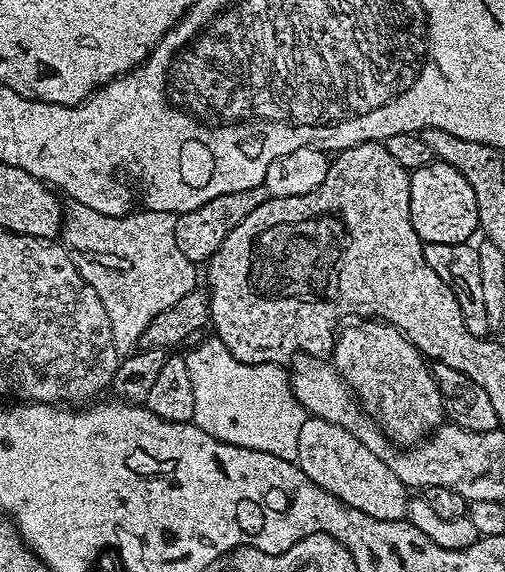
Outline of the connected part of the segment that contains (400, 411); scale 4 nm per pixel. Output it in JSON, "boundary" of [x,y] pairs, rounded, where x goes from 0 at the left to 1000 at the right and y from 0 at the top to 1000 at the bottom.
{"boundary":[[[701,559],[691,566],[679,568],[671,575],[663,593],[661,593],[661,615],[657,621],[657,638],[663,647],[667,647],[669,656],[675,657],[681,666],[685,666],[687,675],[693,677],[695,685],[701,694],[709,698],[717,719],[737,733],[750,748],[754,748],[758,759],[780,774],[782,780],[790,783],[810,783],[816,780],[826,780],[830,773],[840,766],[850,766],[869,745],[877,743],[879,733],[883,731],[883,715],[875,705],[875,694],[871,692],[871,678],[863,671],[859,663],[859,650],[853,635],[818,605],[808,593],[804,593],[802,584],[796,579],[782,573],[782,570],[772,570],[764,563],[750,563],[747,559]]]}

